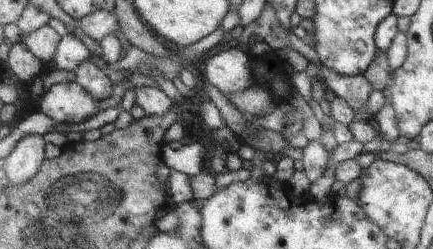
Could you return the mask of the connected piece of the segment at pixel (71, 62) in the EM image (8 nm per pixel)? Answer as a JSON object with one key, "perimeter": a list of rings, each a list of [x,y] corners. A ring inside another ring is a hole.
{"perimeter":[[[68,33],[62,37],[55,57],[57,69],[76,70],[91,57],[92,50],[84,43],[83,37],[76,33]]]}

